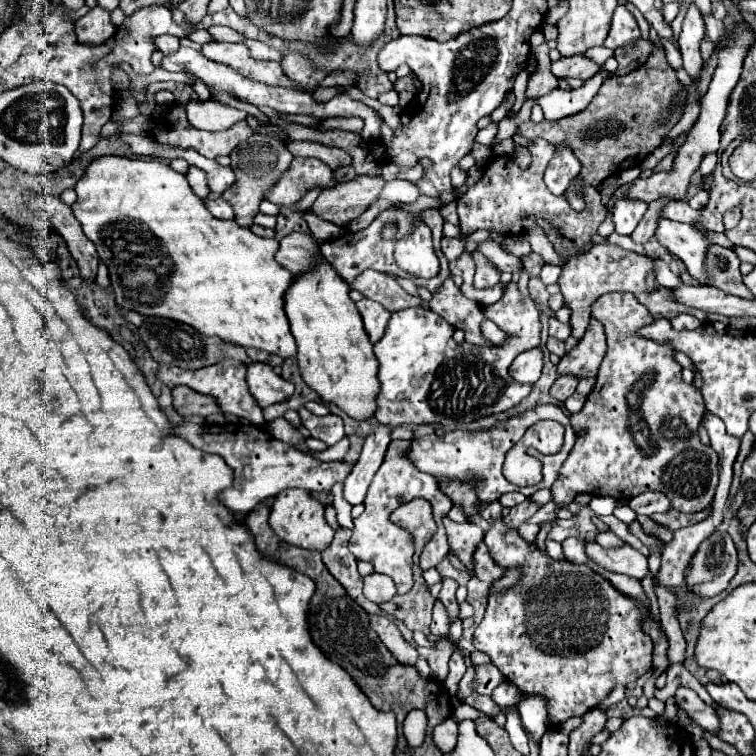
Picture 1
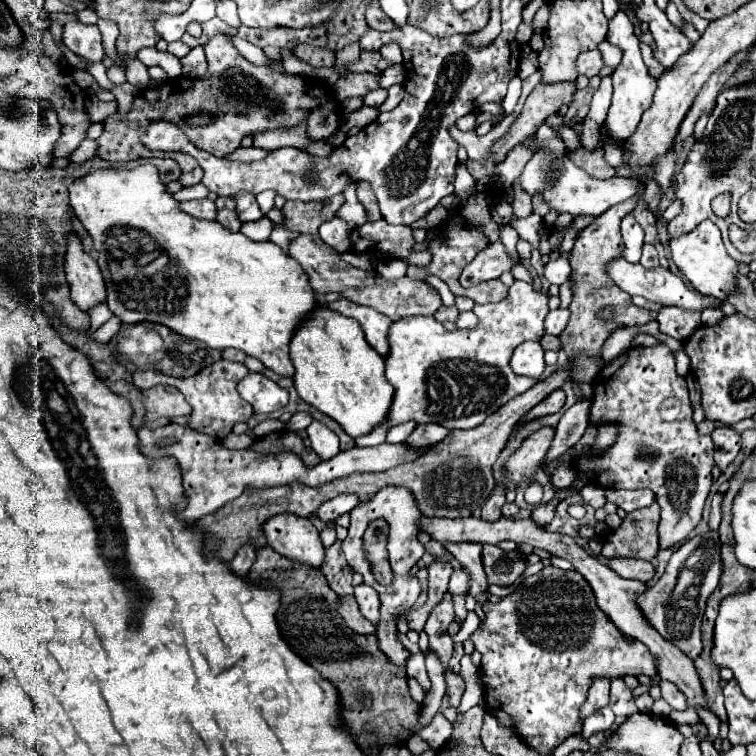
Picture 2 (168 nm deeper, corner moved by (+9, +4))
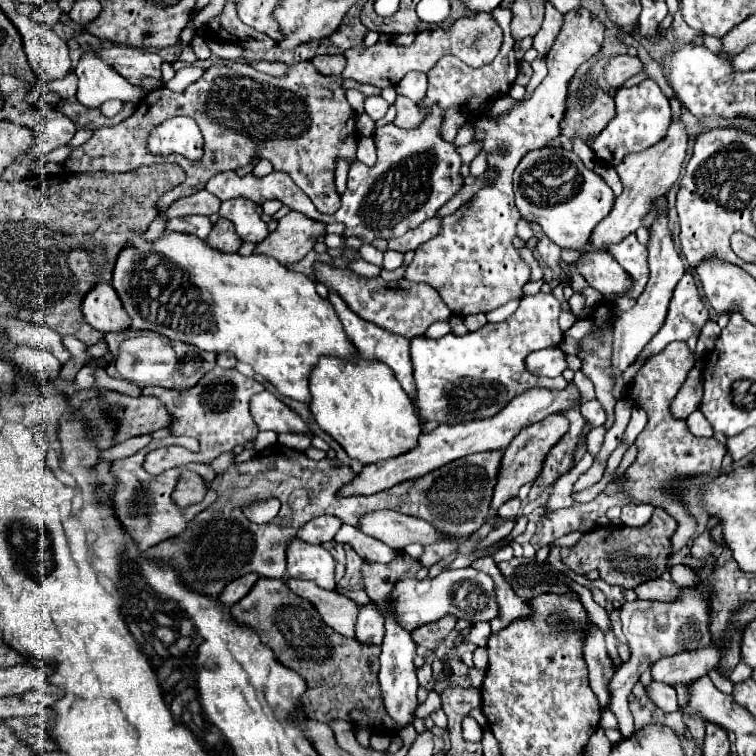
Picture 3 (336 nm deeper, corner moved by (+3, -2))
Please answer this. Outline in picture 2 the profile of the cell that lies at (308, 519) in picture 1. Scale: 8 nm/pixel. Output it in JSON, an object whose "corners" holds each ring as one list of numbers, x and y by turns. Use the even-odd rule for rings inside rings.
{"corners":[[275,515,265,523,265,537,269,547,281,557,319,569,325,561,325,549,319,539,319,531,309,519,295,515]]}

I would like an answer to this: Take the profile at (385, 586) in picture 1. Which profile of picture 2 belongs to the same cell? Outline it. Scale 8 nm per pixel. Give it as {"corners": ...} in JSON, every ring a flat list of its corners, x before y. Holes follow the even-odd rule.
{"corners":[[365,583,355,587,355,599,359,603,359,611,367,621,376,624,379,621,379,597,377,591]]}

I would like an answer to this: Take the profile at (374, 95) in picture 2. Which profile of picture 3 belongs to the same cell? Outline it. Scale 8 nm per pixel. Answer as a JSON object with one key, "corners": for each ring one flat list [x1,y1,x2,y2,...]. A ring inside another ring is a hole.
{"corners":[[379,95,365,99,365,113,367,113,373,121,385,117,387,109,389,109,389,103,387,103,383,97,379,97]]}

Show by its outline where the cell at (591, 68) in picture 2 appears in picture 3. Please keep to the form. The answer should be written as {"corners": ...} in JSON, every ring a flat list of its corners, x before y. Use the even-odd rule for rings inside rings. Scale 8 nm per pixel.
{"corners":[[617,55,613,57,605,69,603,69,603,75,605,75,605,81,616,89,616,93,619,87,623,85,623,81,627,81,629,77,637,75,639,71,643,69,643,63,637,59,637,57,631,57,631,55]]}

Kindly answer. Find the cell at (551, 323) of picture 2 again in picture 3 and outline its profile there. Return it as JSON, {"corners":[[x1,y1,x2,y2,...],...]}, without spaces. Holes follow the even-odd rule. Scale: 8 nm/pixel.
{"corners":[[583,319,583,321,575,321,567,331,565,331,565,337,573,337,573,339,581,339,585,337,587,333,591,333,595,327,589,319]]}

